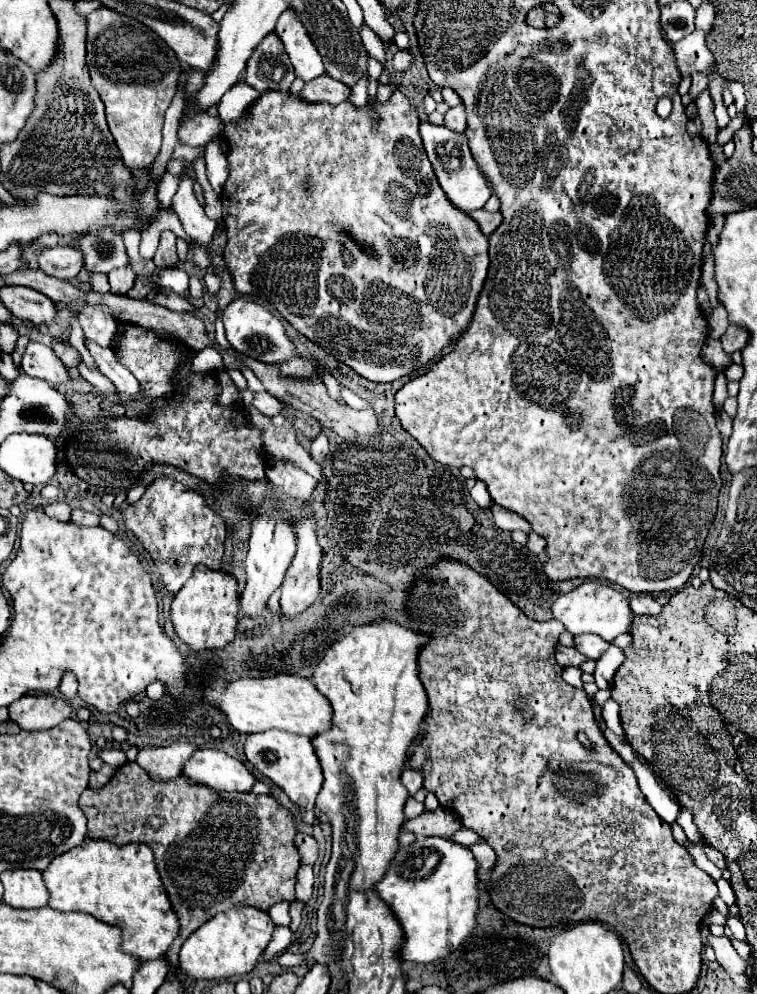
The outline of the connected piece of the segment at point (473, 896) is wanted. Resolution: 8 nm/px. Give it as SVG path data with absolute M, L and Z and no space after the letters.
M417 838L411 846L397 850L385 876L373 886L377 896L391 908L395 918L403 928L403 946L399 948L399 958L405 962L431 964L455 950L475 928L477 906L477 862L469 848L455 844L447 838Z

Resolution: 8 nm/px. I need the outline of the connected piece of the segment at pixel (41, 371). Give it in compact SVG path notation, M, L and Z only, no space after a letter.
M29 342L25 346L23 372L33 378L41 378L49 384L65 384L71 380L67 374L67 368L53 354L53 350L39 342Z

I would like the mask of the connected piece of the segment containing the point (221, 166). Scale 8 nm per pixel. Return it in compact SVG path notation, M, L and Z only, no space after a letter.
M219 138L211 140L205 146L205 164L207 164L207 178L213 190L221 194L221 188L229 178L229 162L227 162L227 156L219 150Z

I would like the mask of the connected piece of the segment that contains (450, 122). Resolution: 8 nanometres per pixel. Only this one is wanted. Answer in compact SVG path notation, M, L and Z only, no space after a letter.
M463 104L455 106L455 108L449 108L445 112L445 126L453 132L465 132L465 108Z

